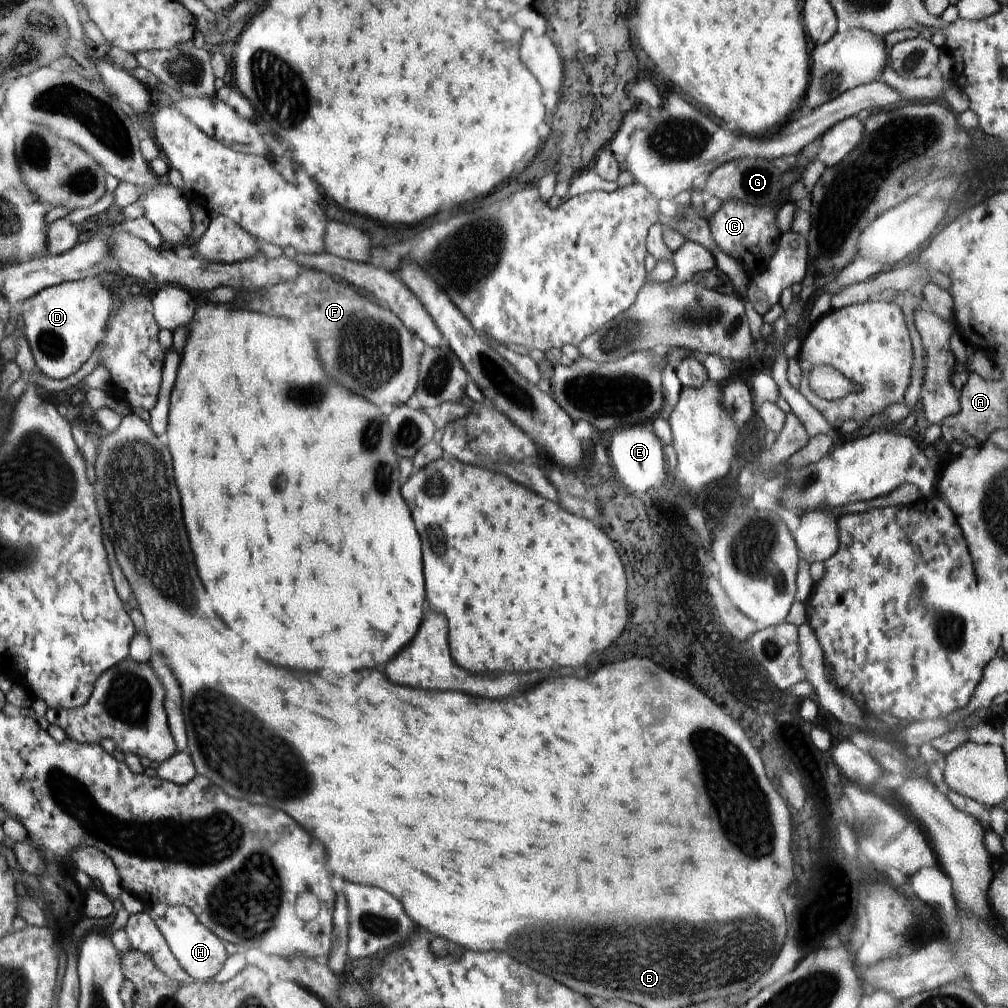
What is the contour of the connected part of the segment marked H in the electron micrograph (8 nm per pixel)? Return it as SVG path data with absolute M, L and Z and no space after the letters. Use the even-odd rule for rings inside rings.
M155 900L150 904L144 903L143 912L148 913L165 938L174 958L194 980L206 983L209 978L215 977L220 972L228 957L224 945L207 926L198 920L191 908L184 905L167 905Z

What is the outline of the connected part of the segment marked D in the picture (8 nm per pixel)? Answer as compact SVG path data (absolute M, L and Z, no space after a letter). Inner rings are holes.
M98 278L78 279L66 281L55 287L46 287L32 299L28 299L19 307L22 320L24 320L24 330L26 338L34 357L37 369L41 374L58 380L68 377L68 374L80 370L80 366L92 356L96 346L100 344L104 336L104 326L111 314L112 297Z

